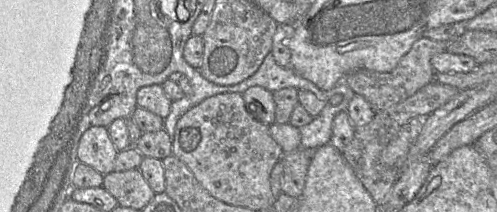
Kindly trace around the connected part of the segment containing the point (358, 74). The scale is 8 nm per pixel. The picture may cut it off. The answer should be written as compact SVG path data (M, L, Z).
M426 36L417 40L390 72L375 72L359 69L346 75L347 85L371 105L375 112L386 110L415 94L420 88L431 83L436 73L431 64L434 55L445 52L450 41L435 41Z

